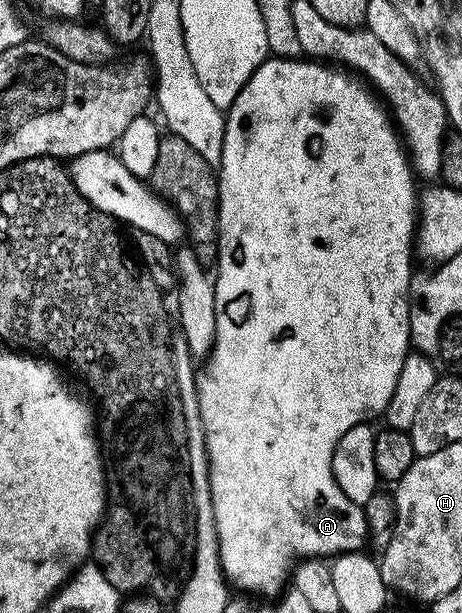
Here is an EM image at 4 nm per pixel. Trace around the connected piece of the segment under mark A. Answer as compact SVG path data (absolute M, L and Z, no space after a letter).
M308 58L264 60L258 70L254 70L246 86L242 86L238 98L234 98L226 110L218 179L220 235L216 244L213 290L216 333L211 355L203 361L204 369L201 367L196 377L196 397L208 451L210 498L214 502L220 561L227 583L244 594L279 593L280 583L289 579L299 558L335 558L346 552L361 551L365 547L363 544L369 543L364 509L342 494L342 486L338 486L334 478L332 463L334 450L346 430L375 421L376 412L386 412L404 357L410 352L408 287L412 285L414 275L412 260L418 219L418 180L387 107L373 95L369 85L339 67Z

